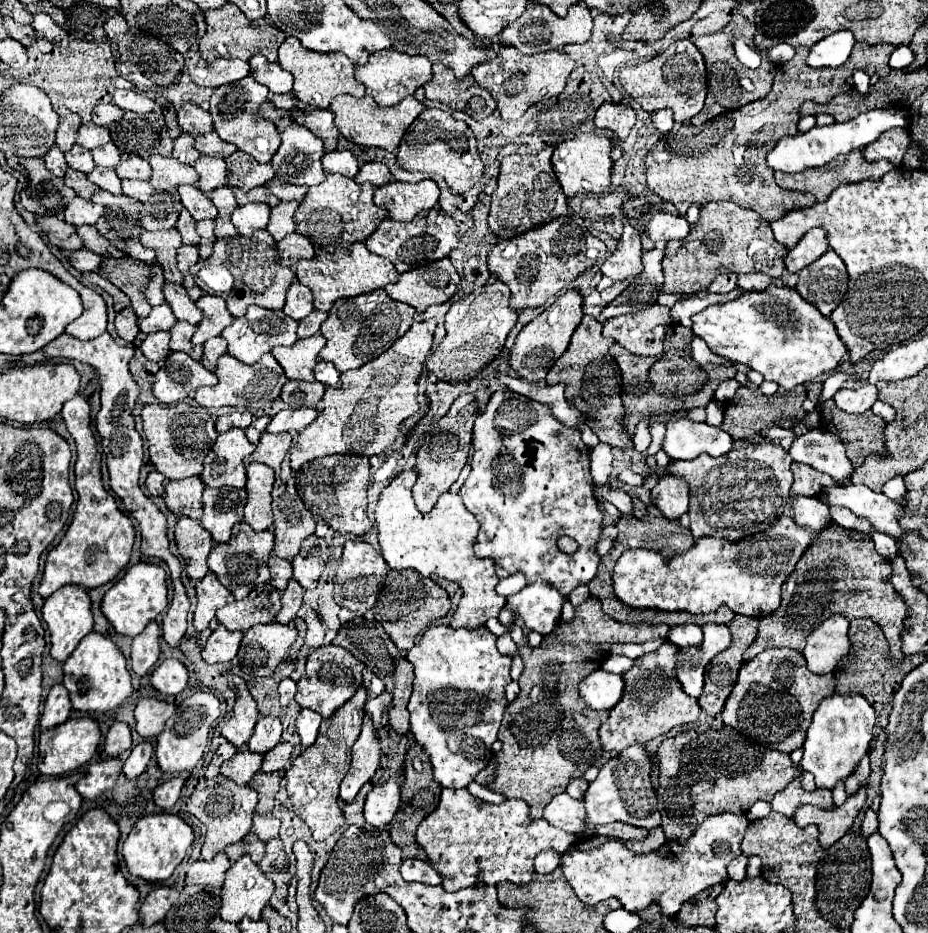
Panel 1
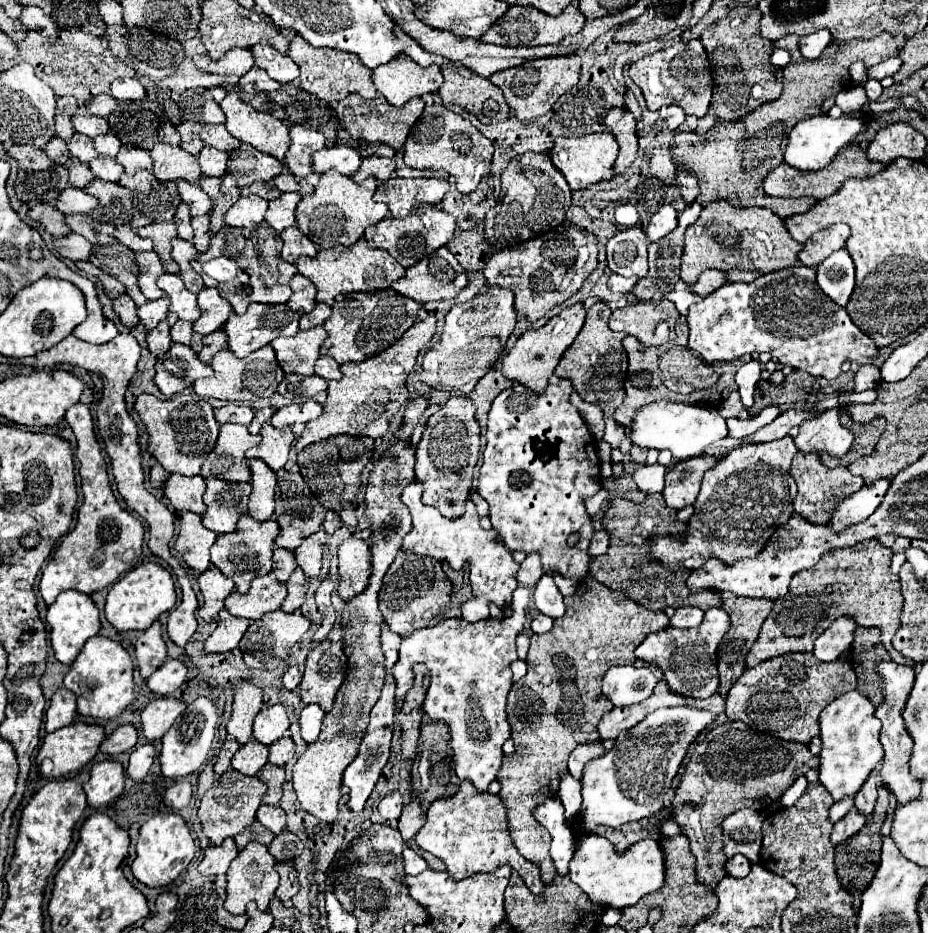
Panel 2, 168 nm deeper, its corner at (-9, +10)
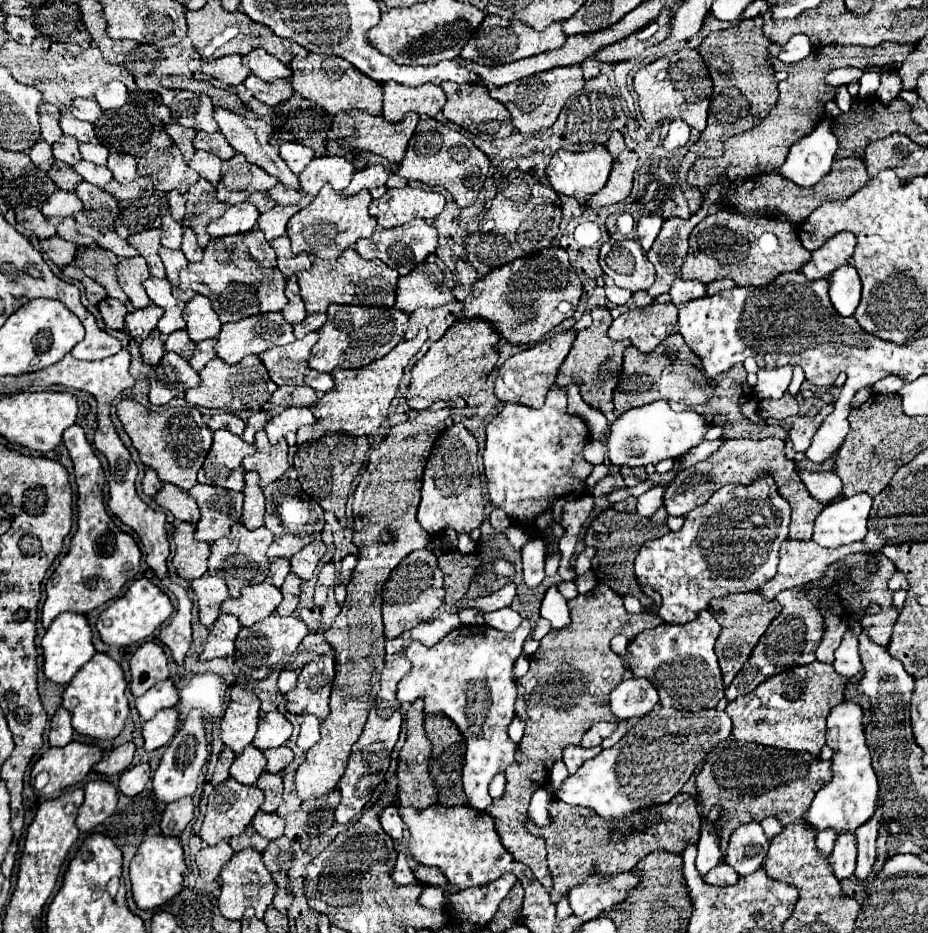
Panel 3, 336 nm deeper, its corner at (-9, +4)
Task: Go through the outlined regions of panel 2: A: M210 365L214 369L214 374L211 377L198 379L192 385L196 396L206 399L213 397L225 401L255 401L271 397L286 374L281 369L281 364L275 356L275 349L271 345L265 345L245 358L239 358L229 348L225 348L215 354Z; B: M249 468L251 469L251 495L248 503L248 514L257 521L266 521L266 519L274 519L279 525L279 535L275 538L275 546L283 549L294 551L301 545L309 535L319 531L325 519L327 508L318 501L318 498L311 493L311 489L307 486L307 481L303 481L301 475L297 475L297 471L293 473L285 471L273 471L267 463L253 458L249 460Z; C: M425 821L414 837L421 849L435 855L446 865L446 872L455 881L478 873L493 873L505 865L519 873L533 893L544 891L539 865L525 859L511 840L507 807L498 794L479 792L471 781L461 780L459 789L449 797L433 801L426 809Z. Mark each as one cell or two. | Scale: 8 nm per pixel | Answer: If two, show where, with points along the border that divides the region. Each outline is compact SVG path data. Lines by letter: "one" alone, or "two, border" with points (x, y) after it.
A: one
B: two, border (277, 475), (274, 497), (272, 518)
C: one

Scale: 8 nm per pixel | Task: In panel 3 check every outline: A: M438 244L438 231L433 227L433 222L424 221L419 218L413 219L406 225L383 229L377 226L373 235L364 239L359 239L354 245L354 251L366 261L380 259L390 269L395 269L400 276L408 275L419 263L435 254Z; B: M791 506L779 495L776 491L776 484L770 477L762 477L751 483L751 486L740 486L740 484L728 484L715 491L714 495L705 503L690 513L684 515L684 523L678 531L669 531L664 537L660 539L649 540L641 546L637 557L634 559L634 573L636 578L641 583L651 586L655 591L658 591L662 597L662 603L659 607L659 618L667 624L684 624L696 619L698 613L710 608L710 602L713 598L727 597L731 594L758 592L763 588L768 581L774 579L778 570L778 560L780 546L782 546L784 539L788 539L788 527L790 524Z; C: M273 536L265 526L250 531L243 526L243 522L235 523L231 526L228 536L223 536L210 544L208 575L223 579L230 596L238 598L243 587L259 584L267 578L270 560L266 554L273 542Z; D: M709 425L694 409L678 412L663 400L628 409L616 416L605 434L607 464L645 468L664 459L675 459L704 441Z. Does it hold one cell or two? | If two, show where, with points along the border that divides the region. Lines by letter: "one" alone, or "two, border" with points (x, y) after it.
A: one
B: one
C: one
D: one

